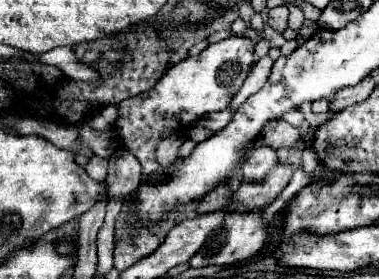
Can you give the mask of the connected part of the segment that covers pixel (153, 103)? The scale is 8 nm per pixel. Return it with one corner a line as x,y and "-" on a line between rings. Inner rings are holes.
230,36
222,42
206,46
198,56
188,56
186,60
174,64
152,90
138,94
136,98
126,98
118,104
120,116
114,128
120,138
120,148
130,150
140,160
144,176
154,174
162,168
154,158
154,148
156,140
166,132
166,116
188,126
208,112
228,108
232,96
240,90
252,70
252,64
254,42
246,36

